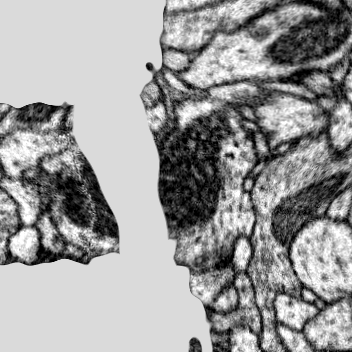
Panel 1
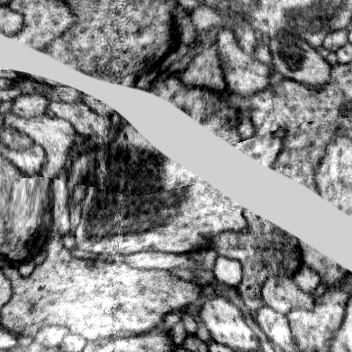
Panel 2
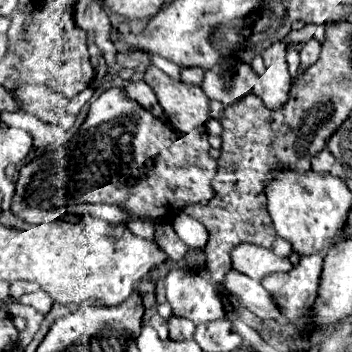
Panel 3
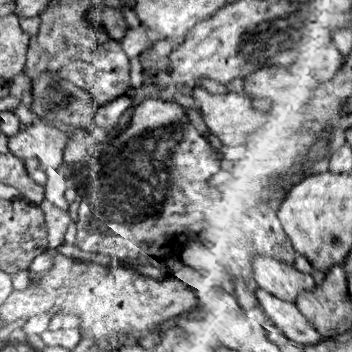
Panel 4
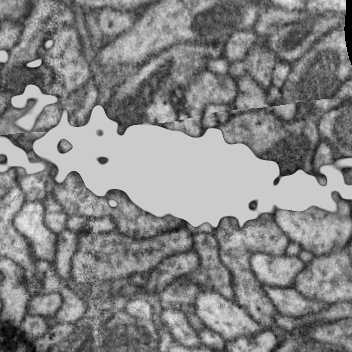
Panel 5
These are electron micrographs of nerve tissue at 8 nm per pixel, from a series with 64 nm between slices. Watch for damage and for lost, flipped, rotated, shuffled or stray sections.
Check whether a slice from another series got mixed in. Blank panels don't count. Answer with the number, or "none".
none

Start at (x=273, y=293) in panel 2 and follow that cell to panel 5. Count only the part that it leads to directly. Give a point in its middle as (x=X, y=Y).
(x=281, y=271)

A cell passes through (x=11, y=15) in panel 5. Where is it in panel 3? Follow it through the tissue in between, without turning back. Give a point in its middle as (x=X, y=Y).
(x=3, y=6)

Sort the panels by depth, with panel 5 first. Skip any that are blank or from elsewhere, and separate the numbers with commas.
5, 1, 4, 3, 2

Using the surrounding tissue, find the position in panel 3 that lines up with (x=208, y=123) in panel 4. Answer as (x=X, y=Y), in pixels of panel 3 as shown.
(x=168, y=109)

